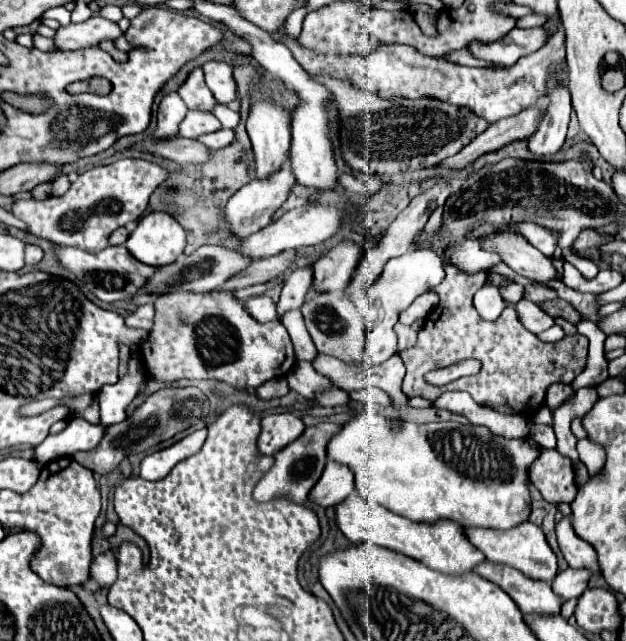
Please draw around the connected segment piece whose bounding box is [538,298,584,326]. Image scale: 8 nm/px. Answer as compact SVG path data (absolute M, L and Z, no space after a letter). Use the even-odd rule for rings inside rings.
M556 298L556 300L548 300L548 302L542 302L542 304L538 304L548 316L552 316L552 318L564 318L564 320L568 320L570 324L578 324L580 320L584 320L584 316L570 304L570 302L566 302L566 300L562 300L562 298Z

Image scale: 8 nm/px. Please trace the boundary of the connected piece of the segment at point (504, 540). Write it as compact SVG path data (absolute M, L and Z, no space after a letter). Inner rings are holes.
M526 520L520 526L514 526L512 530L472 528L472 530L464 530L464 534L472 542L472 546L476 546L488 560L508 564L508 566L520 570L522 574L526 574L532 580L552 582L556 578L556 574L558 574L558 570L556 570L556 554L548 546L544 532L536 524L532 524L530 520Z

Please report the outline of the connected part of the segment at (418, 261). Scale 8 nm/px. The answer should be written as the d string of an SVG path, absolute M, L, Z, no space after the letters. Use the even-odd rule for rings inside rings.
M412 250L400 258L388 260L382 276L370 290L368 308L362 312L368 322L368 334L370 334L370 344L368 344L368 350L364 356L366 364L382 364L384 360L392 358L398 352L396 332L394 332L394 324L398 322L396 314L400 310L406 310L416 296L424 294L426 290L438 286L444 280L442 260L444 258L432 250Z

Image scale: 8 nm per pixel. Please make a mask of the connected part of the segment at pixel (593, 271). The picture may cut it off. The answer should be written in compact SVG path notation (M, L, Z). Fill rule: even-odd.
M568 248L568 250L564 250L564 258L566 258L566 262L570 262L572 266L576 266L576 268L580 270L580 274L584 274L586 278L594 278L594 276L598 274L598 268L594 266L594 262L592 262L592 260L578 256L578 254L576 254L576 252L572 252L570 248Z

